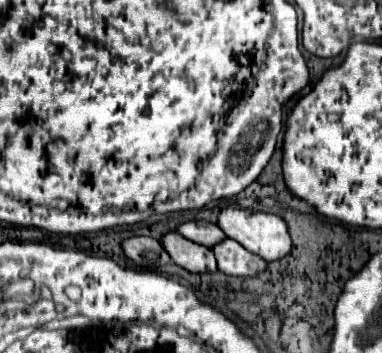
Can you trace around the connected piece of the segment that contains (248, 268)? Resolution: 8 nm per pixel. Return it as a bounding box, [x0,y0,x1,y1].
[212,239,266,275]

